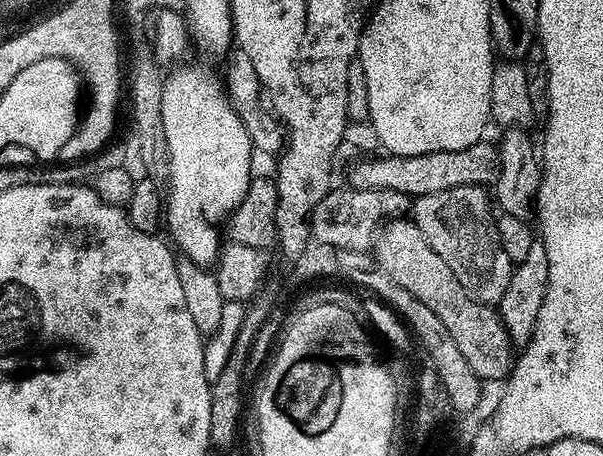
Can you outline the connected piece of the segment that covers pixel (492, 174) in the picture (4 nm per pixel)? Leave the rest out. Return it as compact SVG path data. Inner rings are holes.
M479 141L468 149L448 149L440 153L419 155L379 154L379 159L362 159L350 171L349 186L356 189L392 189L411 197L441 193L444 189L456 189L460 185L486 187L498 177L499 148L494 143Z

